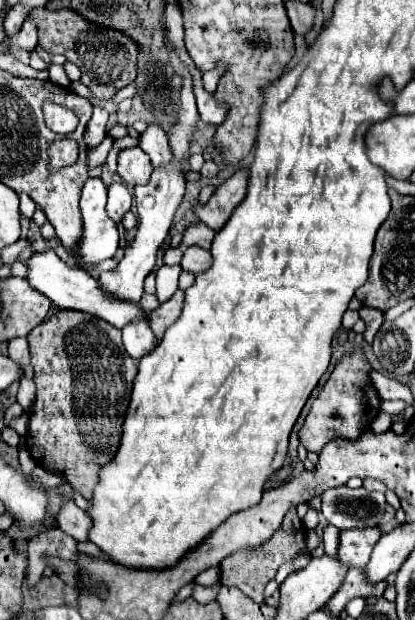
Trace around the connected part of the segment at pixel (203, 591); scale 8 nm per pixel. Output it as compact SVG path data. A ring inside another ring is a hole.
M214 584L214 586L196 586L192 596L196 598L196 602L200 602L200 604L208 604L208 602L216 600L218 590L220 590L220 584Z

